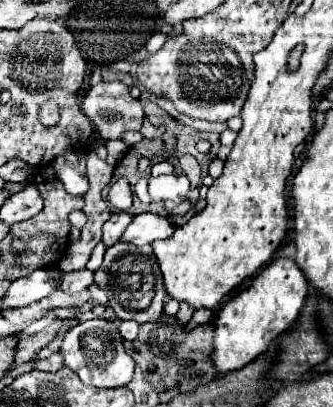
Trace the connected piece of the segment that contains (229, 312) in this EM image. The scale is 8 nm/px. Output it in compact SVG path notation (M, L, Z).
M292 258L272 260L242 294L238 294L232 302L224 304L222 310L218 312L218 318L214 322L216 334L212 354L218 374L238 370L256 356L264 354L270 342L296 322L304 306L306 294L308 294L308 278L298 268L298 264Z

